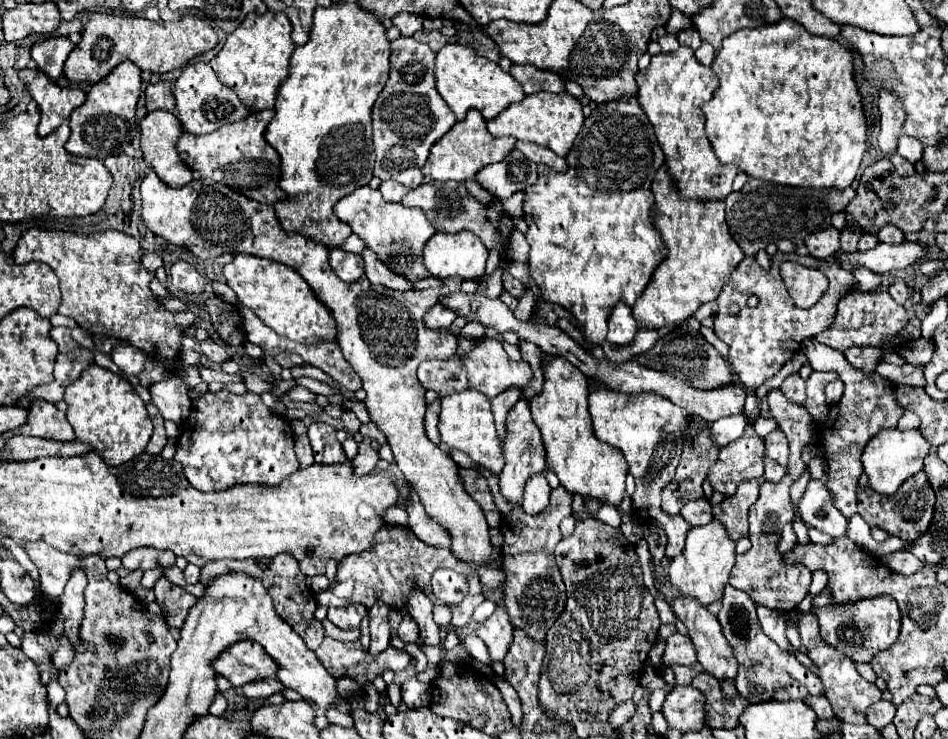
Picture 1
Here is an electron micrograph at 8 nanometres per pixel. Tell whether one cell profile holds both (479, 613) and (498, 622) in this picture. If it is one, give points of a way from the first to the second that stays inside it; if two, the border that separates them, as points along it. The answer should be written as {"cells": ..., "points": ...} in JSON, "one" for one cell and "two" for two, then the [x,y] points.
{"cells":"two","points":[[477,623],[484,622],[486,618],[489,618],[494,613],[494,610],[497,608],[497,606]]}

